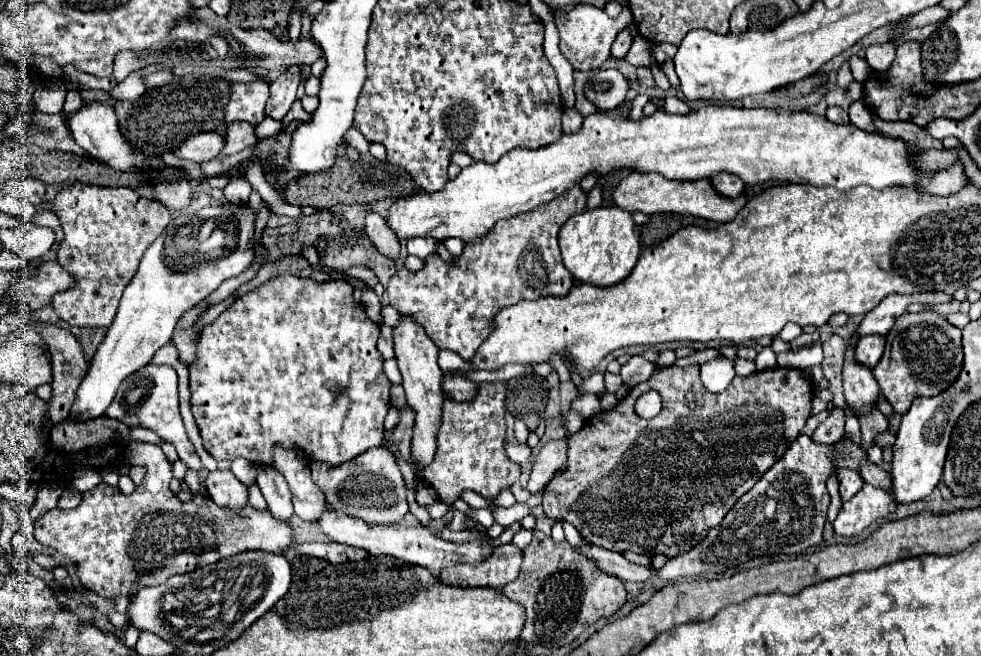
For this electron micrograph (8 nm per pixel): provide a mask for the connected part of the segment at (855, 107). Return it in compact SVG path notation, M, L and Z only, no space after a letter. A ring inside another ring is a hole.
M861 98L861 100L855 100L855 102L851 104L851 108L849 108L849 118L851 118L851 124L853 124L853 126L857 126L857 128L861 128L861 130L865 130L865 132L879 132L879 130L875 128L875 124L873 124L873 114L871 114L871 110L867 108L867 104L865 104L863 98Z

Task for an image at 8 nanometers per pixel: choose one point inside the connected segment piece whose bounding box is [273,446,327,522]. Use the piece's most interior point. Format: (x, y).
(309, 501)

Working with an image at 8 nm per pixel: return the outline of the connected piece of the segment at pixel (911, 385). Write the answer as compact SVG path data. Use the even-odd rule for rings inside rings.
M931 310L919 314L901 314L887 336L885 352L873 368L881 394L897 414L905 414L915 396L937 396L947 390L963 368L961 330Z

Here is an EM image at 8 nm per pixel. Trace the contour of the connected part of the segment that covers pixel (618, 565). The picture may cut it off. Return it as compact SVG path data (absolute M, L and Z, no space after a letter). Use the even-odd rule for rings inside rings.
M563 524L565 528L565 536L567 536L567 542L577 550L581 552L587 560L591 560L601 572L605 574L611 574L619 580L631 580L631 582L645 582L651 578L651 570L647 566L639 566L639 564L633 564L633 562L627 562L619 552L613 552L613 550L605 550L601 546L595 546L595 544L589 544L585 542L579 532L575 530L575 526L571 524Z

